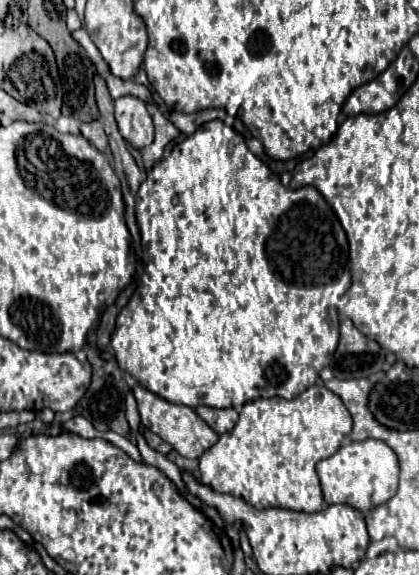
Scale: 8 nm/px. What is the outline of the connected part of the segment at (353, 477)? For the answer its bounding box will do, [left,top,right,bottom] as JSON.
[316,439,400,513]

